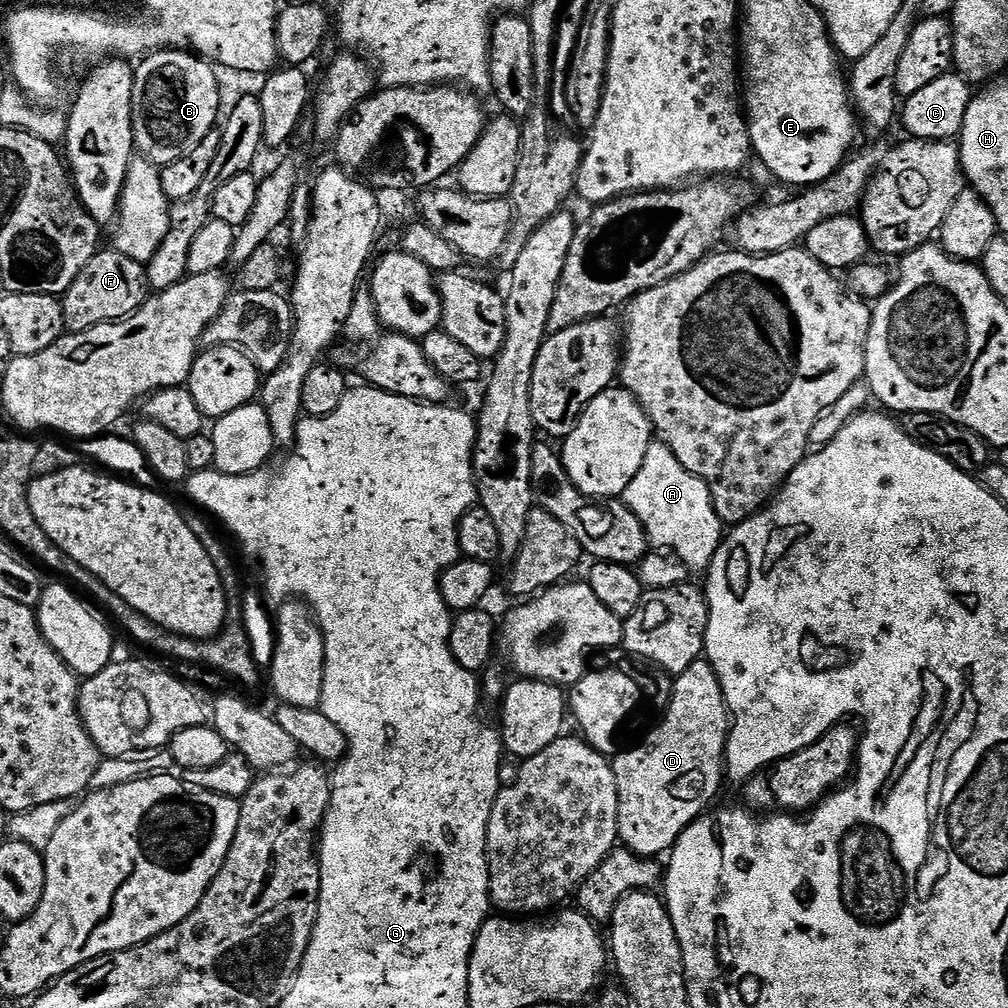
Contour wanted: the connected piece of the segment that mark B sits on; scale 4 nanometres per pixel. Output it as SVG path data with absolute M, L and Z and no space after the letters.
M188 50L150 52L135 65L132 138L143 159L157 166L173 164L214 131L221 119L220 80L215 71L209 61Z

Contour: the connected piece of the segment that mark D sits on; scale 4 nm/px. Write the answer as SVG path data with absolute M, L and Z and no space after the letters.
M706 658L695 660L690 666L686 666L684 672L679 673L675 677L672 686L672 701L668 703L668 707L663 709L662 715L659 717L660 725L649 734L645 740L641 739L635 748L629 748L627 752L621 752L619 756L612 760L612 769L614 770L614 778L618 782L618 830L620 831L618 840L625 848L629 848L635 856L647 856L649 858L660 858L665 854L671 853L676 840L686 829L705 815L706 807L716 796L716 791L720 788L720 783L726 780L726 753L728 750L728 733L730 731L730 713L728 704L724 700L724 691L720 685L718 674L712 669L711 662Z

